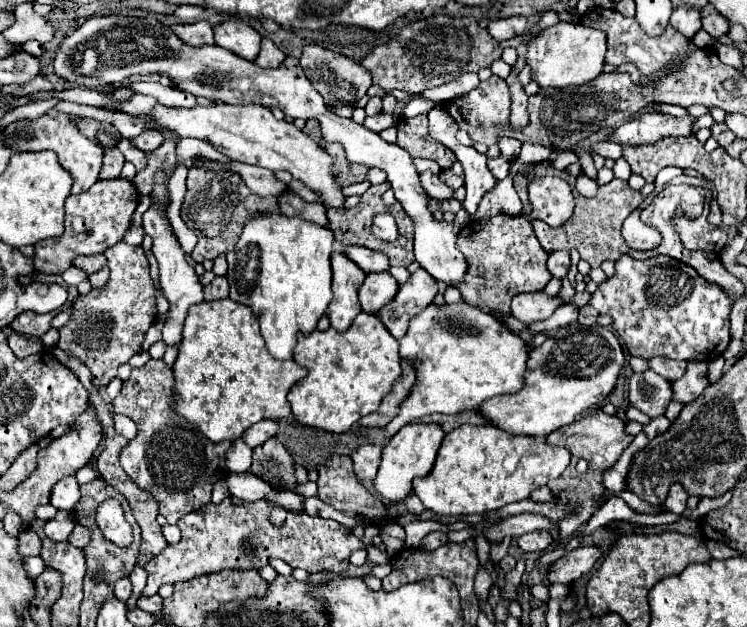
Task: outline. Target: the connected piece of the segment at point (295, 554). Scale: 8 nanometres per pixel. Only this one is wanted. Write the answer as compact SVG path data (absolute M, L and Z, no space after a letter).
M228 496L218 506L208 504L198 512L182 516L182 520L178 520L182 530L180 542L168 546L144 566L148 572L148 582L142 596L154 596L162 584L192 580L200 574L212 574L220 570L258 570L264 566L264 562L270 562L270 558L282 558L292 568L304 568L310 574L322 570L342 574L350 566L348 556L364 544L370 544L372 536L380 532L378 526L372 524L366 528L364 540L358 540L348 528L334 524L334 520L308 516L306 512L288 512L286 524L282 528L274 528L266 520L266 512L270 512L270 504L266 500L244 502Z

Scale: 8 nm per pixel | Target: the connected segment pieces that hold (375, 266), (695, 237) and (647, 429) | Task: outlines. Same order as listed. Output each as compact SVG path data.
M348 246L346 256L350 260L354 260L364 272L382 272L382 270L390 268L388 256L384 256L382 252L376 252L376 250L366 250L360 246Z
M708 189L702 216L698 216L696 220L686 220L681 213L678 213L678 216L672 219L677 232L680 232L682 244L688 250L708 250L708 252L718 254L728 242L726 232L708 222L708 210L710 210L711 200L712 190Z
M658 416L658 418L650 420L650 422L644 426L644 434L648 436L648 440L652 440L652 438L656 438L658 434L666 432L668 426L670 426L670 420L668 420L666 416Z

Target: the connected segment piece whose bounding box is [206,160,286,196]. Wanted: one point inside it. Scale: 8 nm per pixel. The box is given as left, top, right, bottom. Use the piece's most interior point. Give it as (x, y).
(259, 180)

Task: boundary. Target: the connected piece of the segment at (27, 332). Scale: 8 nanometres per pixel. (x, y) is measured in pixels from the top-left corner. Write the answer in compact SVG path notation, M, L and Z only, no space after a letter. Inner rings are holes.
M24 312L16 316L10 324L10 328L26 338L40 338L46 330L50 330L50 320L56 316L56 312L50 314L34 314L34 312Z

